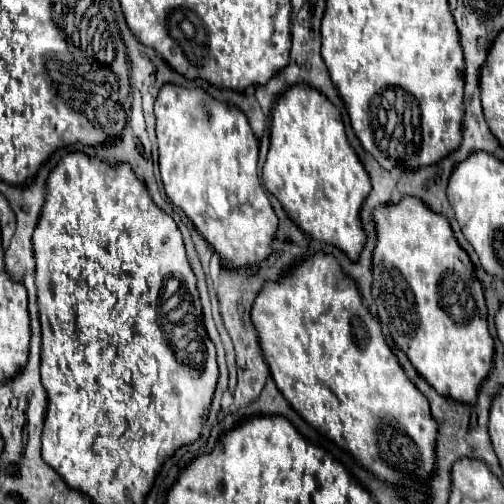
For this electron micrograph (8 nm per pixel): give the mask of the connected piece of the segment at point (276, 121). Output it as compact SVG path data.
M308 85L290 87L280 99L274 103L272 109L272 139L268 159L262 169L266 189L282 203L288 217L312 239L324 241L342 249L352 261L360 257L360 251L366 243L366 231L360 223L360 207L370 191L370 177L364 171L358 155L350 147L340 111L320 95L320 91Z

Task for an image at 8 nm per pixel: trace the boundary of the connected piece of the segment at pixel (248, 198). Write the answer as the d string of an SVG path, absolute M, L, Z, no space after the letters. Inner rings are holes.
M170 83L160 89L154 111L160 147L160 177L168 199L186 213L196 231L218 253L224 267L234 271L248 269L256 275L260 263L274 251L272 243L276 237L278 219L258 177L258 141L246 115L236 107L228 107L226 103L212 99L200 87L184 89Z

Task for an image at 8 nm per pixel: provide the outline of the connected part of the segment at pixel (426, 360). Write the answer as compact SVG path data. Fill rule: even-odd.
M404 197L402 203L394 203L394 205L384 205L378 207L374 211L374 221L376 221L376 249L374 249L374 259L372 259L372 269L374 269L374 283L372 283L372 297L378 305L378 317L380 323L388 329L390 337L394 339L394 343L408 355L410 363L416 367L416 371L444 397L450 397L458 403L476 403L476 395L480 389L480 383L490 375L492 371L492 361L494 361L494 341L492 335L488 331L488 309L486 309L486 301L484 301L484 293L482 293L482 285L480 281L476 283L474 277L474 265L470 261L470 257L462 251L462 247L458 245L456 237L452 235L450 223L448 219L444 219L444 215L434 213L432 209L428 209L420 199L416 197Z

